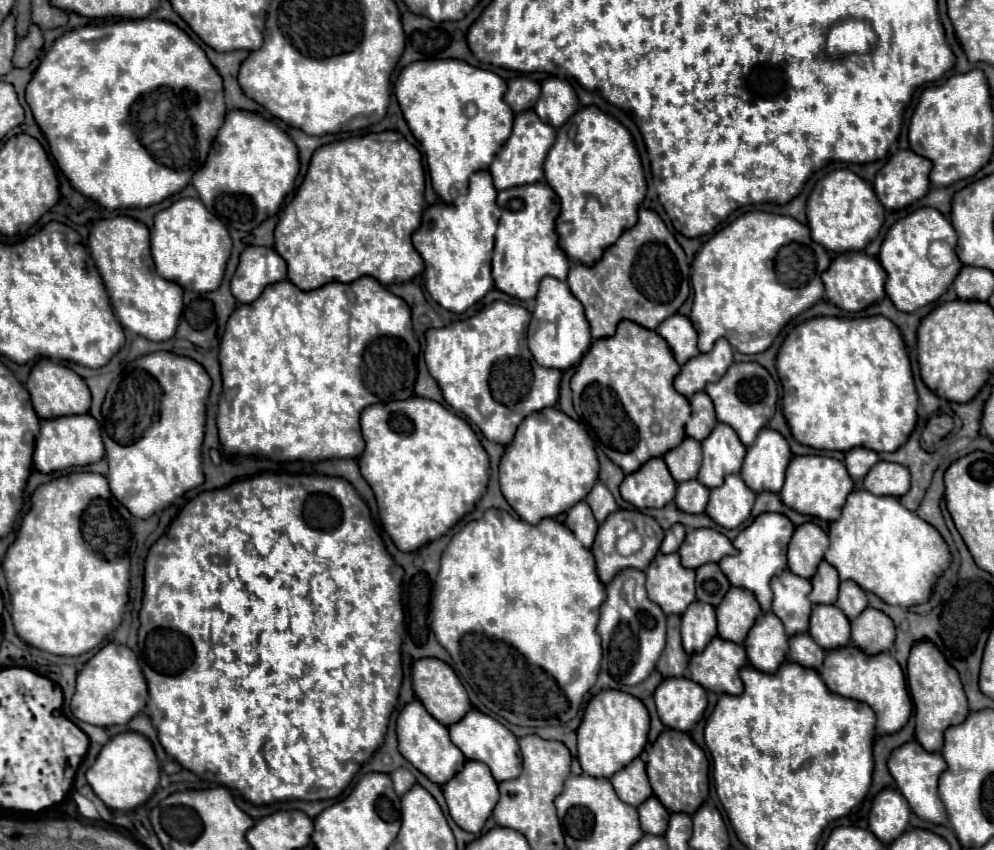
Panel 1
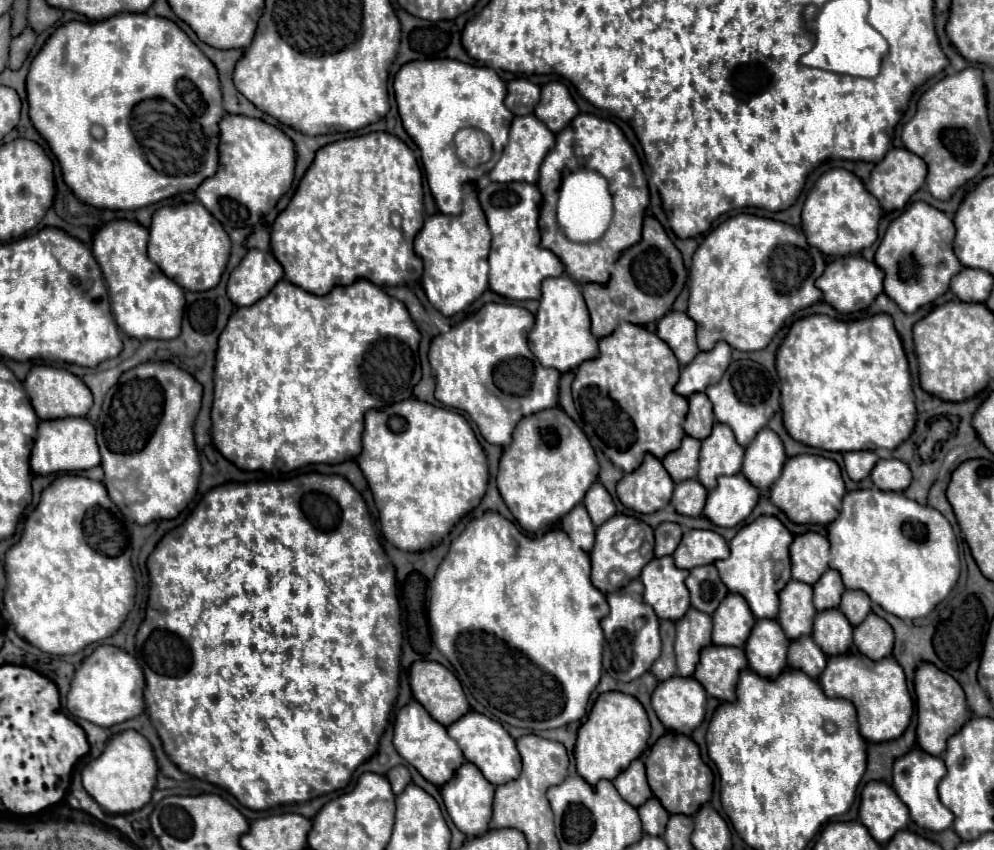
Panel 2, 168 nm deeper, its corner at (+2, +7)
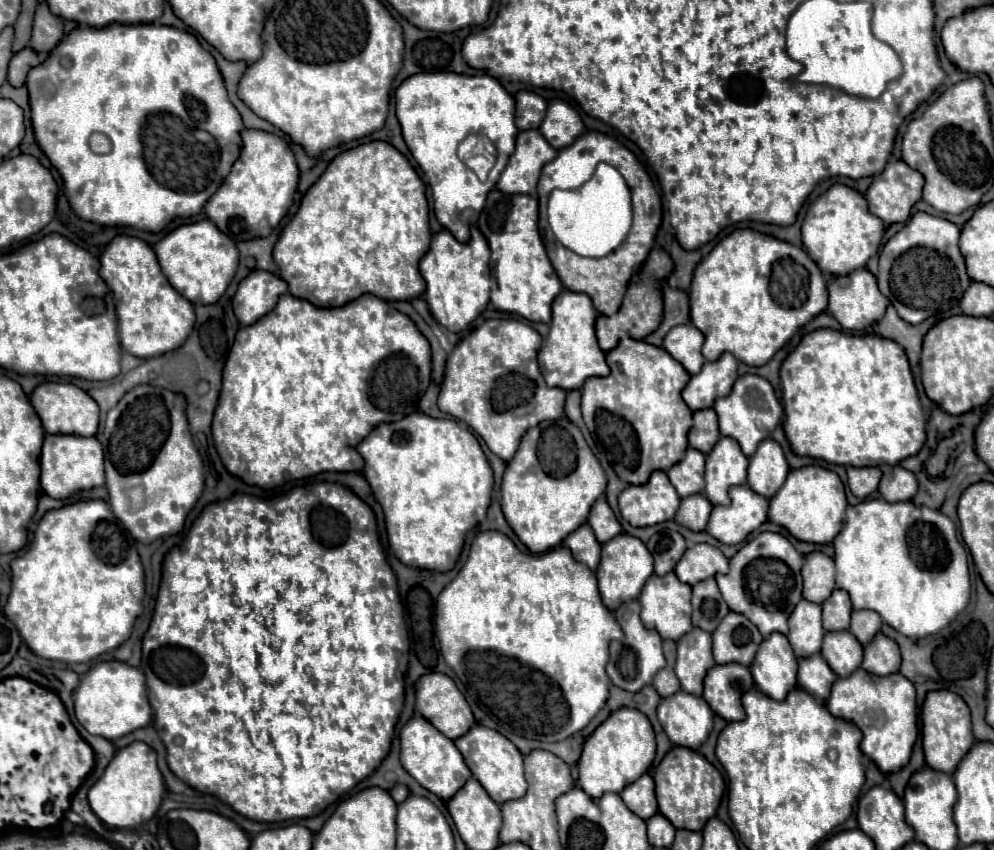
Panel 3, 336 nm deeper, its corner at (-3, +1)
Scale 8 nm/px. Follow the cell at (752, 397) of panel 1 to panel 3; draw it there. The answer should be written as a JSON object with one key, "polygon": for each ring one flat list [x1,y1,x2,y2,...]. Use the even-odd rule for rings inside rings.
{"polygon":[[759,375,739,377,735,381,733,391,727,397,719,397,715,401,713,409,717,411,717,417,719,417,721,435,735,439,747,457,751,457,753,451,757,449,757,445,773,433,773,429,777,427,777,423,781,421,781,415,783,415,783,407,777,401,771,383]]}

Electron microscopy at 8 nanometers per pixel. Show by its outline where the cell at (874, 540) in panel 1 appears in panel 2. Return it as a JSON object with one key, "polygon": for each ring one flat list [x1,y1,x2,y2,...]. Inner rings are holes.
{"polygon":[[858,489,846,493,838,519,828,525,828,541,830,567,840,571,846,589,866,591,874,603,900,619,926,617,950,593,960,575,958,545,950,523,936,509,920,505,904,497,904,493,880,489]]}

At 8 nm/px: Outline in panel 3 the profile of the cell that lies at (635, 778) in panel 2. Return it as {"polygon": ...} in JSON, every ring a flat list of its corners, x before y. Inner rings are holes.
{"polygon":[[649,773,641,775,641,779,631,783,629,787,625,787,621,791,621,799,641,819,649,819,657,813,657,801,655,801,655,793,653,793,653,779,651,779]]}

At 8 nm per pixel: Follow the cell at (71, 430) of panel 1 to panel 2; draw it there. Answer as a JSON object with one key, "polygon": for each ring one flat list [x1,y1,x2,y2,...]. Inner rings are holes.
{"polygon":[[64,417,40,421,38,437,32,447,30,467,36,475,50,475,60,471,84,471,100,465,100,451,96,445,96,429,86,417]]}

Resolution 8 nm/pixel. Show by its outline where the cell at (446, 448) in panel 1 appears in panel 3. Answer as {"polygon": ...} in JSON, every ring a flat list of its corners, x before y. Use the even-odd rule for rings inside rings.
{"polygon":[[411,413,401,421,377,425,359,443,357,451,365,459,363,475,377,503,383,507,389,547,395,557,415,569,451,571,463,551,465,535,487,517,493,489,493,471,469,427,453,419,433,419,425,413]]}

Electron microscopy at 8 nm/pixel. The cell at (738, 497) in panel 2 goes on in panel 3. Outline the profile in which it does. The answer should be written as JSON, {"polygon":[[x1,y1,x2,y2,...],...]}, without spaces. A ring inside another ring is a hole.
{"polygon":[[747,485,731,487,729,497,729,507,713,507,707,533,725,545,737,545,767,521,769,501]]}

